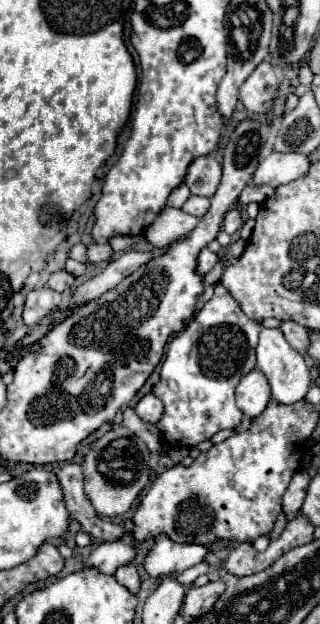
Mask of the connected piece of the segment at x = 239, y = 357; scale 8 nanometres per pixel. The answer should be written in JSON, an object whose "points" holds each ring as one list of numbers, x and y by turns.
{"points":[[218,282,210,302,172,338,160,368,160,380,152,388,152,394,164,404,164,416,156,426,166,444,192,448,212,434,240,424,244,414,234,402,234,388,256,364,254,348,260,328,260,322,250,320]]}

